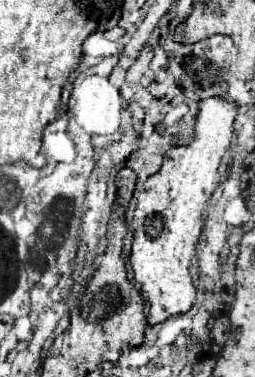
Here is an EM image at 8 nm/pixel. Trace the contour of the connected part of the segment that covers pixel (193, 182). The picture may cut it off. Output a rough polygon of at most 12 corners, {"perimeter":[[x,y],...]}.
{"perimeter":[[200,101],[134,209],[130,263],[148,323],[192,307],[206,187],[238,107]]}

